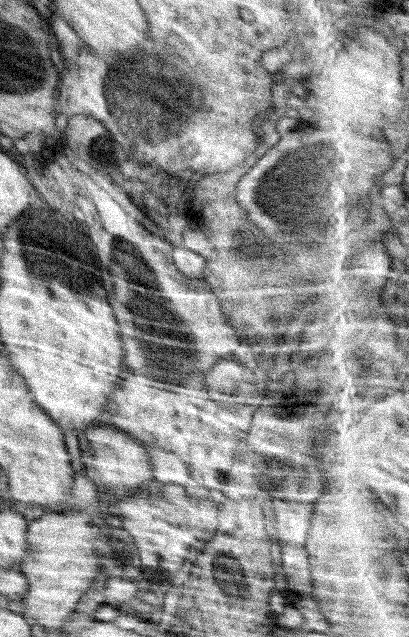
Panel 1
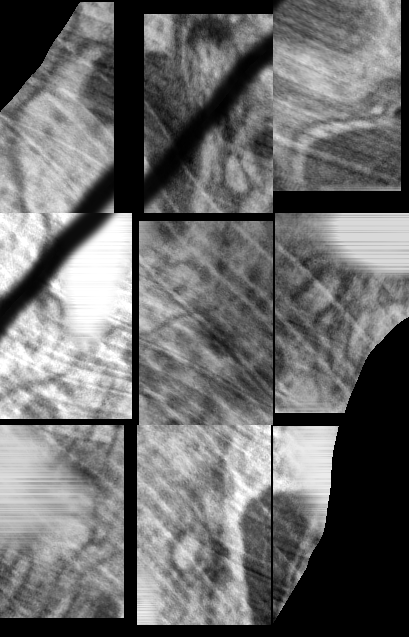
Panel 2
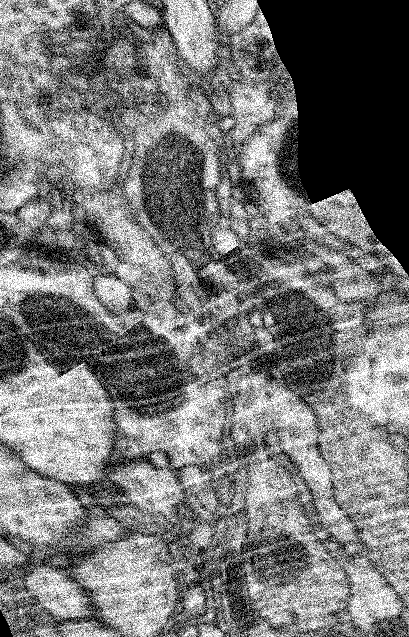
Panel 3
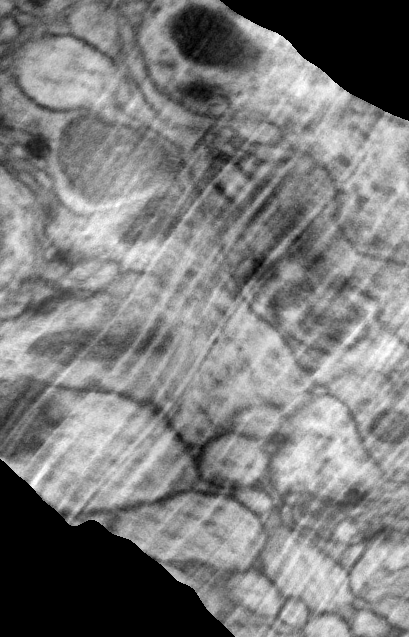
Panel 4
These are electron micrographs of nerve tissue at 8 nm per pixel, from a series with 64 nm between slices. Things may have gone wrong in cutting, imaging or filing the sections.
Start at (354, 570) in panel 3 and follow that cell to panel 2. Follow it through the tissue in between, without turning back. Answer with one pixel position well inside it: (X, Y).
(53, 538)

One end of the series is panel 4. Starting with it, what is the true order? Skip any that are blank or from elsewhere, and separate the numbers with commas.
4, 2, 1, 3

